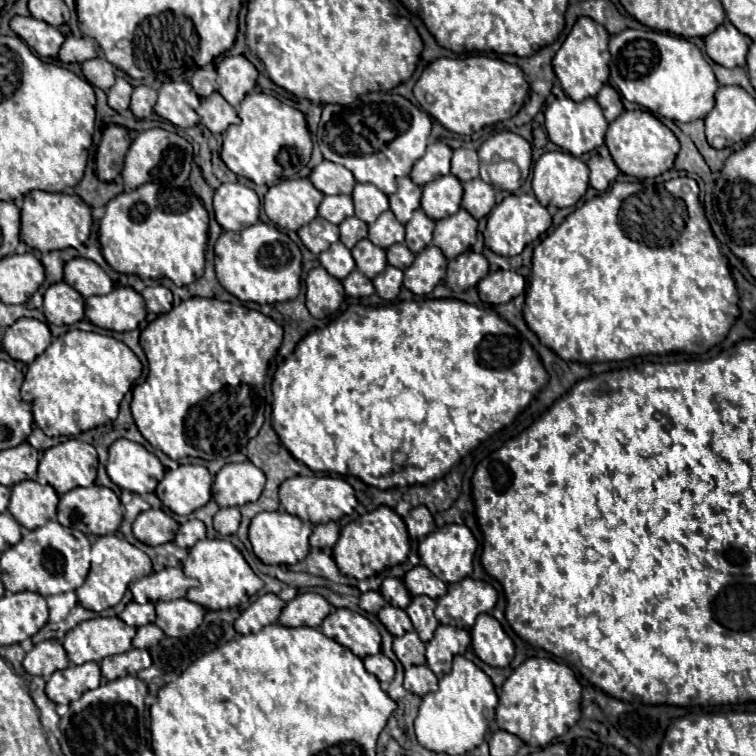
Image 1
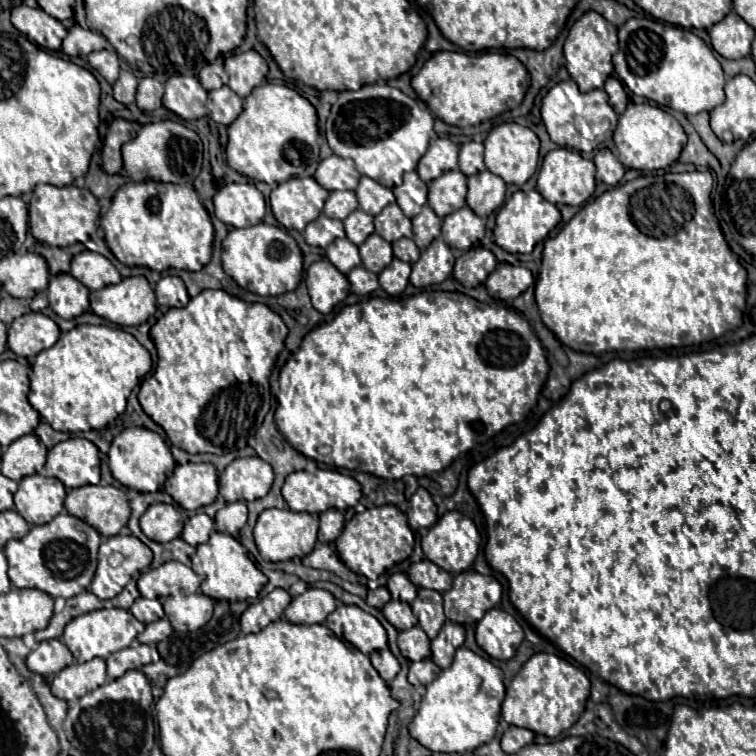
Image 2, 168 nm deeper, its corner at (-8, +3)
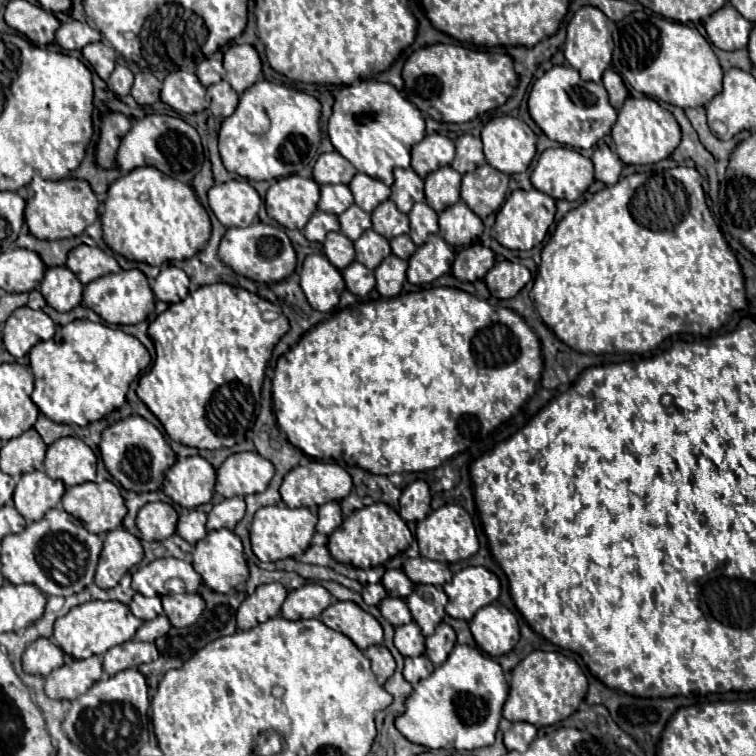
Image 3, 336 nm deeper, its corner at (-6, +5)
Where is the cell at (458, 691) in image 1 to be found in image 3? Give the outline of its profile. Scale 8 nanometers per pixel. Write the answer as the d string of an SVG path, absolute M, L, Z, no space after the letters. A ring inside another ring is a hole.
M456 644L450 658L430 678L422 680L406 700L406 712L396 718L396 728L414 744L444 750L476 750L494 744L508 682L496 660L472 646Z

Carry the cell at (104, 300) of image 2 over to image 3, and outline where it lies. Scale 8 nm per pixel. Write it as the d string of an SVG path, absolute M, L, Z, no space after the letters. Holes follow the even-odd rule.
M122 270L114 276L106 276L104 282L90 282L84 288L82 304L86 308L92 308L108 324L124 326L124 324L138 324L148 318L148 314L154 310L154 294L148 286L146 276L140 270Z

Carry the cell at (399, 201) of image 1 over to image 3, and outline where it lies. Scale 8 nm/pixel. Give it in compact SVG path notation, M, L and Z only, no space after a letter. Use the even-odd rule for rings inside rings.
M394 170L392 200L400 212L408 214L416 202L424 202L424 180L414 170Z

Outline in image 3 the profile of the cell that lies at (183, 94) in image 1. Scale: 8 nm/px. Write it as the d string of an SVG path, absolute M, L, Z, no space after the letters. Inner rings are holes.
M176 70L164 78L160 98L180 114L194 114L206 108L206 88L194 72Z

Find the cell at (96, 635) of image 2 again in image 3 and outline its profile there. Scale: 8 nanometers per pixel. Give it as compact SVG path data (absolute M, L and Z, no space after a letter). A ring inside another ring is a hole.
M94 600L94 602L86 602L86 604L72 608L66 616L56 620L54 642L66 654L70 654L74 658L90 658L94 654L100 656L106 650L110 650L112 646L128 642L140 628L140 624L142 624L142 620L134 618L134 614L130 614L130 608L126 604Z

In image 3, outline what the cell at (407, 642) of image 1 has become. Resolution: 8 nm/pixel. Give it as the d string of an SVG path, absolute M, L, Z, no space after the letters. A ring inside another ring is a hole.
M416 622L398 626L396 634L394 634L394 646L398 648L398 652L402 656L420 656L420 654L424 654L424 650L426 650L424 640L426 638L424 638L424 634L422 634L422 630L418 628Z

